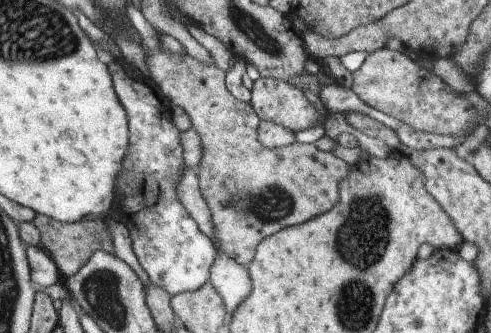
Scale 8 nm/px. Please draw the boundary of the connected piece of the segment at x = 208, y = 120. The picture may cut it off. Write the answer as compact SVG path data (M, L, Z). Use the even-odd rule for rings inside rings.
M158 51L147 53L144 58L157 89L169 103L178 105L185 111L192 127L201 135L204 151L198 174L202 193L212 212L212 221L215 225L213 237L220 252L248 267L257 255L257 247L266 238L284 228L306 223L339 204L342 180L351 174L352 169L346 161L316 144L303 144L298 141L286 147L267 148L260 141L261 117L251 103L240 101L230 93L224 70L214 65L203 64L188 53L181 56Z

